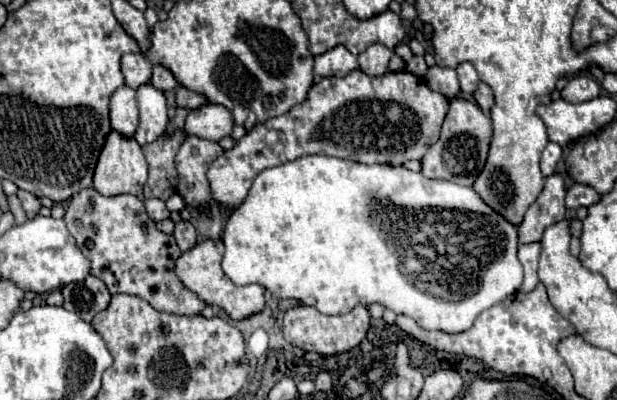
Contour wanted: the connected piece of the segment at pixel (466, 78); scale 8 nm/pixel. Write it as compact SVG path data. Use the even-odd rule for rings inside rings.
M464 62L464 64L460 64L458 68L456 68L456 74L458 74L458 80L460 80L460 92L462 92L462 96L472 96L474 94L474 90L476 90L476 86L478 86L478 72L476 72L476 68L470 64L470 62Z

